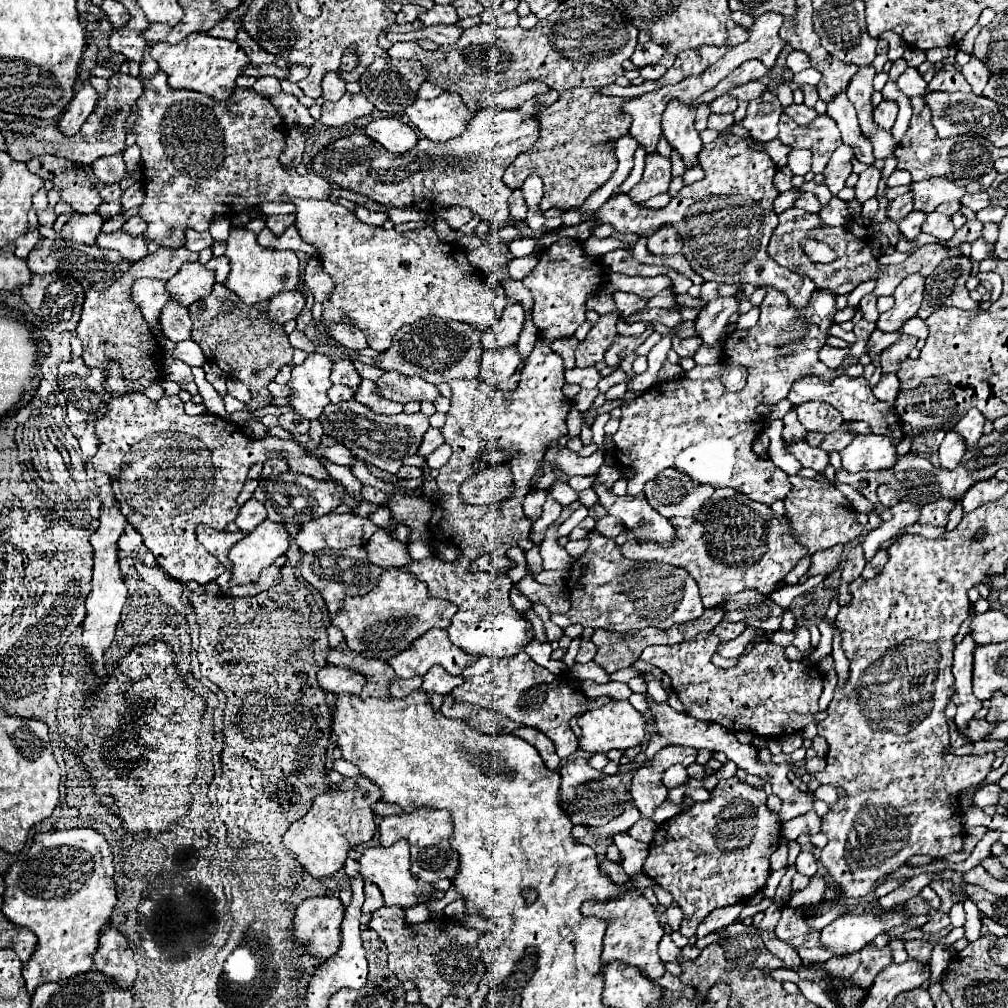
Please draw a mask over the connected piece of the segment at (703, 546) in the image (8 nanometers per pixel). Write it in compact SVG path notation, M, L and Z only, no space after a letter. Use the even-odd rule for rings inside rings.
M717 488L711 498L707 498L703 510L695 518L673 518L675 542L657 544L643 542L635 538L635 532L627 532L627 540L621 546L625 558L631 560L659 560L679 568L685 568L699 584L705 608L715 608L727 600L729 594L743 590L757 590L761 594L771 594L775 584L781 582L793 566L807 554L795 538L791 538L791 526L787 526L787 516L775 516L765 504L759 504L739 490ZM735 508L747 508L737 514Z

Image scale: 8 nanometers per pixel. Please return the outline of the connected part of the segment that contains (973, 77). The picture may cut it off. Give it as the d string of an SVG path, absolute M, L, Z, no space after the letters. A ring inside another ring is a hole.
M971 56L969 64L965 64L965 66L961 68L961 72L963 72L965 80L971 84L973 94L983 96L983 88L985 88L987 80L989 80L989 70L987 70L987 66L985 66L981 60L977 60L977 58Z

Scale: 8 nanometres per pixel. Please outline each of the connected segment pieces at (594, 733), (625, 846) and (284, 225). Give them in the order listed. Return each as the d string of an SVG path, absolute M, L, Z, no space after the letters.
M611 700L595 710L587 710L585 714L579 716L579 726L581 726L581 738L579 738L579 748L583 752L591 754L605 754L609 750L627 750L633 746L639 746L645 740L647 732L647 720L641 716L629 700Z
M617 834L613 838L613 844L621 850L623 854L623 870L629 874L629 876L635 876L641 872L641 864L645 862L647 858L647 848L649 844L641 844L637 840L633 840L629 834Z
M281 214L281 216L269 216L267 222L265 222L265 226L267 226L275 236L281 236L293 222L295 222L295 220L293 220L293 214L289 214L289 216Z

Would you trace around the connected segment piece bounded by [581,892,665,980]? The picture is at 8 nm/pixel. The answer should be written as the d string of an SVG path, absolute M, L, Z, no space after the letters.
M639 892L625 894L617 898L605 901L585 901L581 906L584 916L597 917L607 920L607 932L603 938L603 964L621 960L641 970L649 980L657 980L665 974L665 962L657 954L659 940L663 938L665 930L661 928L655 908L647 898L643 898Z

